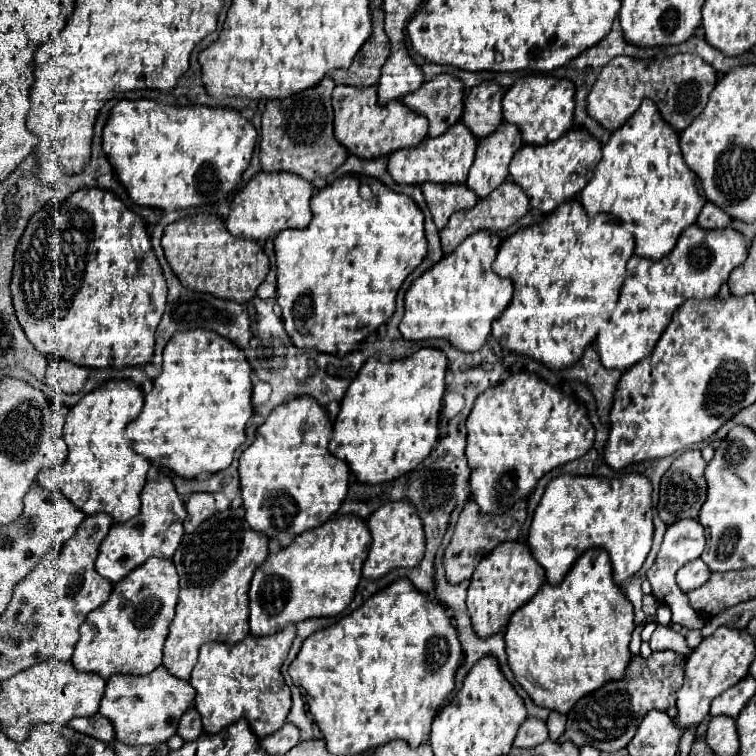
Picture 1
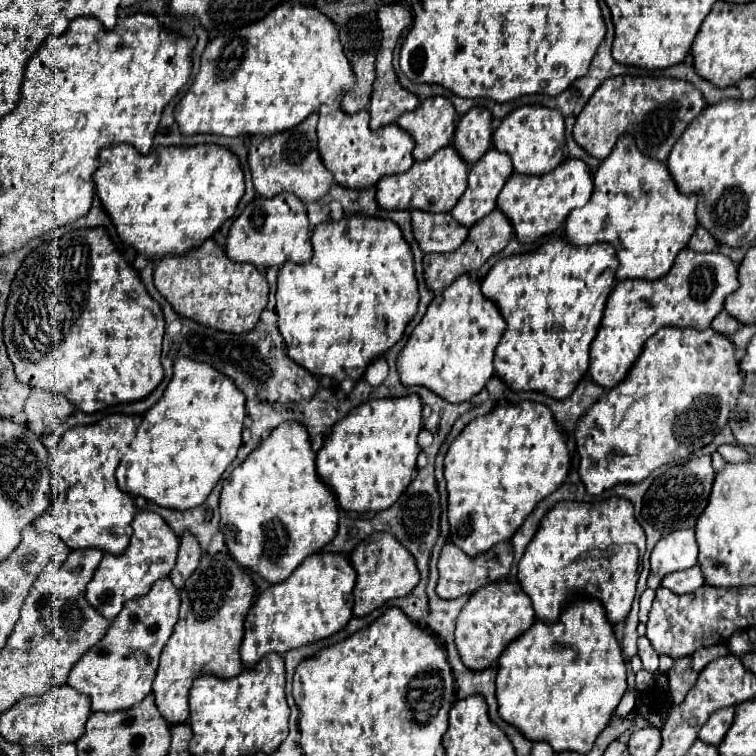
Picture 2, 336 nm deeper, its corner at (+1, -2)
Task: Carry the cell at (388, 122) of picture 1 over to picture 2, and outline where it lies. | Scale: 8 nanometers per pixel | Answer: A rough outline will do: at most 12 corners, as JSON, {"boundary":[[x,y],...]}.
{"boundary":[[320,106],[318,150],[334,180],[370,188],[414,164],[414,138],[370,114]]}

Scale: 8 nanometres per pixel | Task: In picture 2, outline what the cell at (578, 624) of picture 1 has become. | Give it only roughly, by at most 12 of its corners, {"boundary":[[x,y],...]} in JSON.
{"boundary":[[600,600],[536,620],[500,660],[500,716],[588,752],[626,692]]}

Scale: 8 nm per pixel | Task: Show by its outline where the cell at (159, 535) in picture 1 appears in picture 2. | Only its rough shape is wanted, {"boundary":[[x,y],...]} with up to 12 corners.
{"boundary":[[138,512],[130,546],[104,554],[86,600],[108,620],[176,564],[180,538]]}

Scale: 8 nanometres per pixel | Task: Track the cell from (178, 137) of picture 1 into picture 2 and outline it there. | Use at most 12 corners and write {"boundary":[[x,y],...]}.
{"boundary":[[218,144],[100,150],[92,176],[124,244],[184,254],[234,216]]}

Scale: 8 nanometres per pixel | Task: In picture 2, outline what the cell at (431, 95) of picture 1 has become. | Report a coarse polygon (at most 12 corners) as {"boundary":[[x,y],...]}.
{"boundary":[[444,96],[426,98],[396,124],[426,160],[454,136],[456,110]]}

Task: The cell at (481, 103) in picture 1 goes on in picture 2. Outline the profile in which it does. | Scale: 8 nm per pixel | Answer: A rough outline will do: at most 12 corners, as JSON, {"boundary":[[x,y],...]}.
{"boundary":[[468,110],[454,146],[468,164],[492,146],[492,112]]}

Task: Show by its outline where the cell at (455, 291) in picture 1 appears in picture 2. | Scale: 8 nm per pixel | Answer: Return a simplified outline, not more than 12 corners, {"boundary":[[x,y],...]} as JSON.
{"boundary":[[464,274],[398,356],[404,386],[464,402],[494,376],[496,302]]}

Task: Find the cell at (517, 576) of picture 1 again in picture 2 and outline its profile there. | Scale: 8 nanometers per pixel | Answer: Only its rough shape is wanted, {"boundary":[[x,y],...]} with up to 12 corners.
{"boundary":[[518,582],[470,594],[456,646],[472,670],[496,664],[534,624]]}

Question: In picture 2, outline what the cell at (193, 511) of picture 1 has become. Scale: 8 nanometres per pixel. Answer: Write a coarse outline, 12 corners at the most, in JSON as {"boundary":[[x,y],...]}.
{"boundary":[[182,534],[170,580],[182,588],[202,556],[194,534]]}

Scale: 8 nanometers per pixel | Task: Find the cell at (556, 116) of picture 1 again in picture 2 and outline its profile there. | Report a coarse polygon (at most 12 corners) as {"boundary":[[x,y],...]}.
{"boundary":[[520,106],[492,140],[514,172],[546,174],[564,160],[564,116]]}

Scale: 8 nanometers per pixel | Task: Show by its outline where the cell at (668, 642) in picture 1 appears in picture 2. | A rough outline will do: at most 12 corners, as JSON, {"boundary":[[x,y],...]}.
{"boundary":[[638,638],[638,656],[648,672],[658,670],[658,654],[648,638]]}

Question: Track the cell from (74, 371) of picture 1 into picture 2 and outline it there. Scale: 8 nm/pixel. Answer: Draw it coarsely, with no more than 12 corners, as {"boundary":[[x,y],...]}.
{"boundary":[[32,388],[28,426],[38,434],[64,422],[74,406],[60,394]]}

